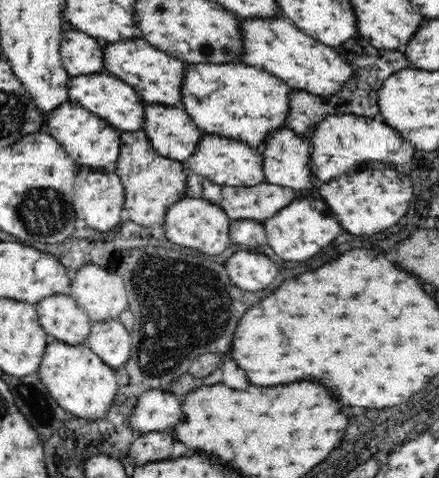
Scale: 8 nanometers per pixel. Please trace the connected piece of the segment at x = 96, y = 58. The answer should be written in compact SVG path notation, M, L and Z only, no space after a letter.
M68 27L60 41L61 63L71 76L94 74L102 72L100 54L104 44L101 40L92 38L84 32Z

